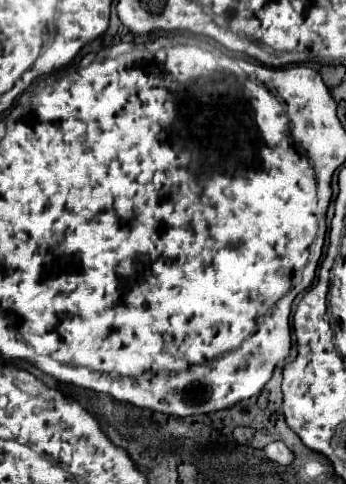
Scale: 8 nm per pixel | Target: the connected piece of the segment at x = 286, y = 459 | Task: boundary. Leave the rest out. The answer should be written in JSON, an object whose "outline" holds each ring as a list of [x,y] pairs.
{"outline":[[[274,441],[274,443],[266,445],[264,451],[266,451],[266,457],[274,463],[280,463],[280,465],[288,467],[294,461],[294,453],[282,441]]]}

